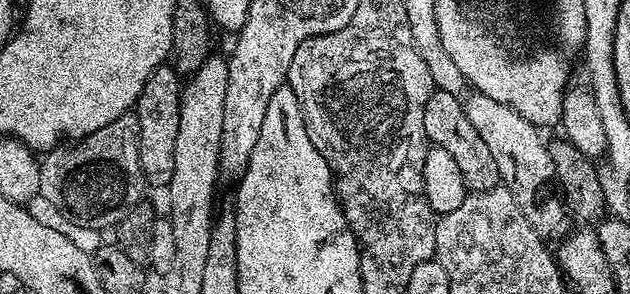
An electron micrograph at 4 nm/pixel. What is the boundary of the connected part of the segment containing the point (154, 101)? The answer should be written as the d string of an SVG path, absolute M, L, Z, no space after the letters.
M163 65L144 81L136 104L138 116L138 148L143 180L154 187L169 188L172 173L176 170L176 132L180 129L180 101L183 80L173 66Z

